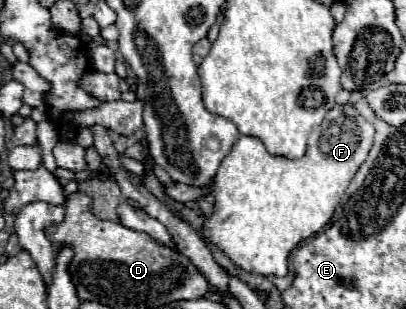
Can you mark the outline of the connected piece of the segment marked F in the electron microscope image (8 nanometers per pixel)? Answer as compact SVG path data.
M335 105L325 115L323 123L315 127L309 135L307 153L301 159L287 159L281 155L271 155L261 139L251 135L241 135L233 145L229 155L221 161L221 167L215 177L215 213L205 219L205 237L213 241L235 265L245 271L259 275L287 275L287 257L289 253L307 237L323 229L333 217L335 207L341 201L341 195L349 187L353 175L367 159L367 153L373 145L375 127L363 119L353 105Z

